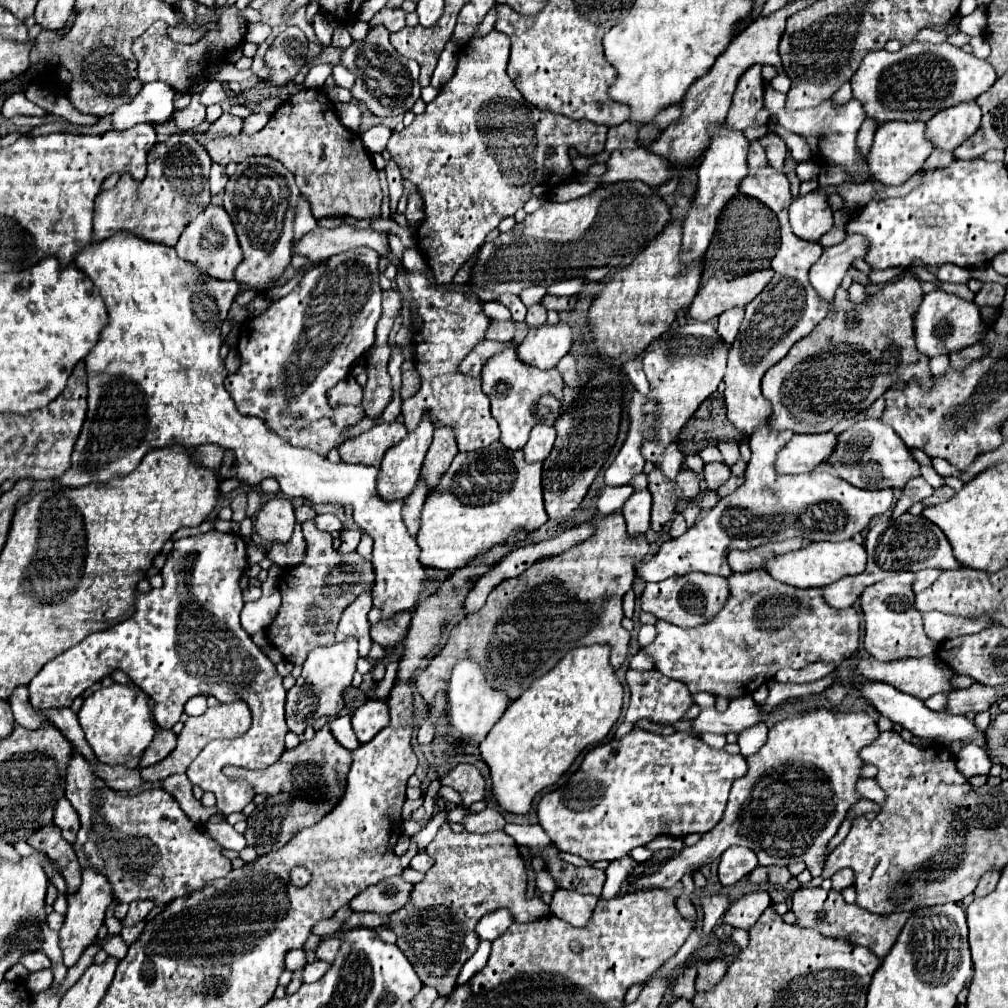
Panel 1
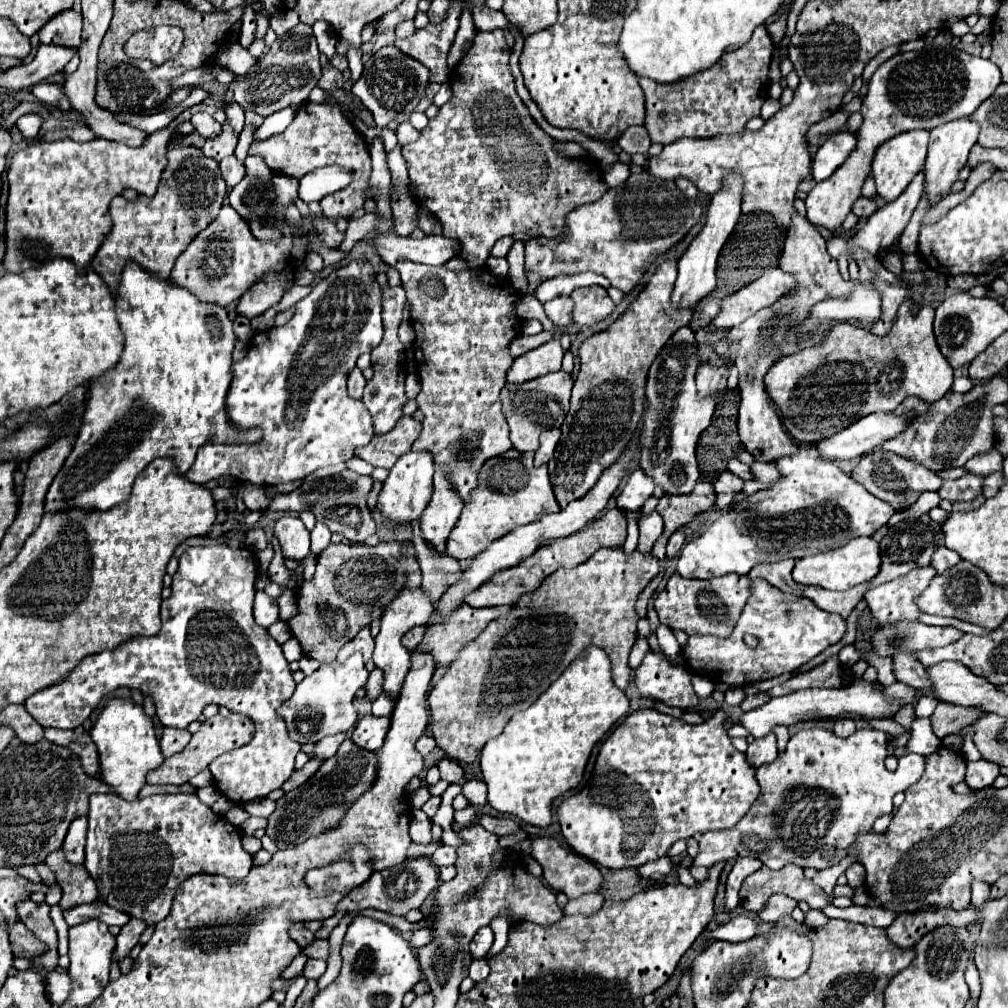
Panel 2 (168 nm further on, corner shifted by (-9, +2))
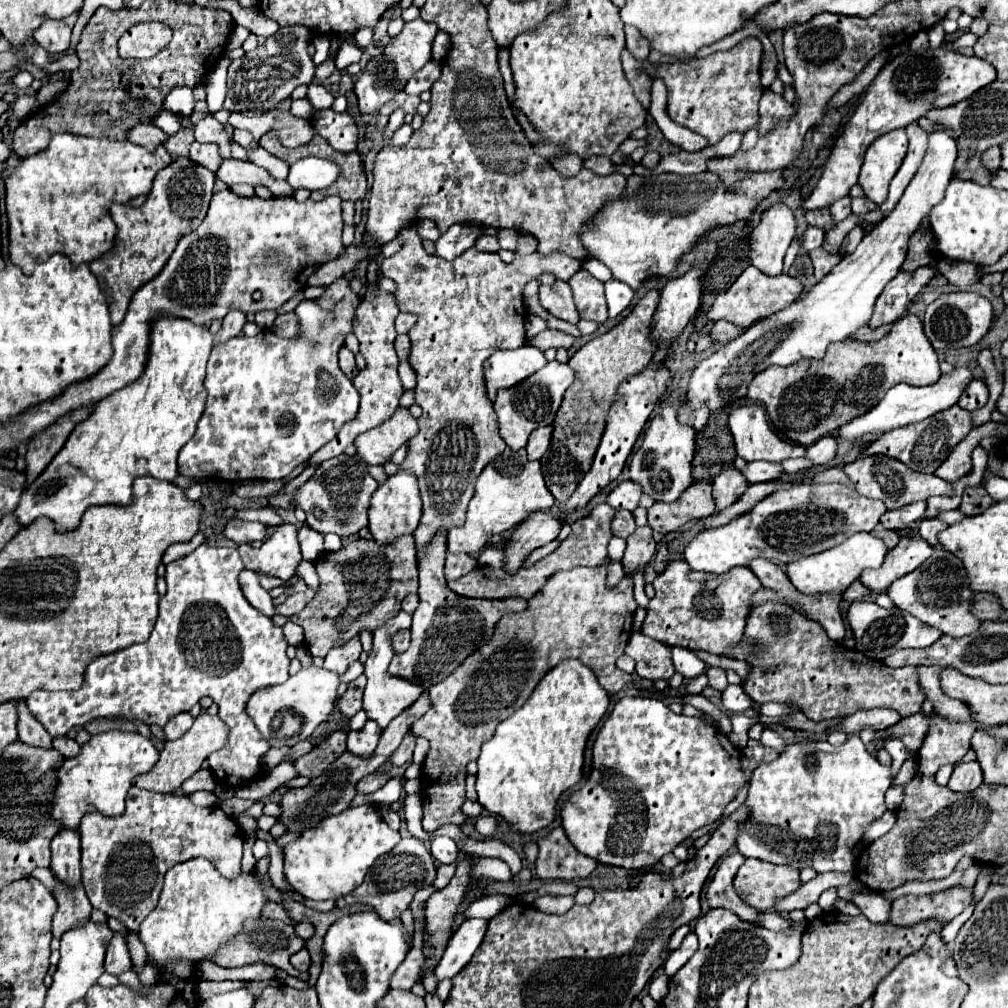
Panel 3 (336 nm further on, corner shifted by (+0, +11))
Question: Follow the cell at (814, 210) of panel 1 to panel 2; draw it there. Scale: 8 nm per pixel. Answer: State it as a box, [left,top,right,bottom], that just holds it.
[807,47,1001,231]

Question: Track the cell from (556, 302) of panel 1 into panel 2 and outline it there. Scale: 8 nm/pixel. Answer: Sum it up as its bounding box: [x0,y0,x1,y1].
[571,285,615,327]

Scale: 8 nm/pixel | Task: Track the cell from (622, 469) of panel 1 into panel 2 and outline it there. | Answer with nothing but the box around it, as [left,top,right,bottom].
[617,469,655,511]

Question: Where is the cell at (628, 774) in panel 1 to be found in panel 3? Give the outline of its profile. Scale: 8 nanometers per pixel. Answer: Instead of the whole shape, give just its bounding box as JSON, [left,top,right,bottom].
[560,696,746,870]

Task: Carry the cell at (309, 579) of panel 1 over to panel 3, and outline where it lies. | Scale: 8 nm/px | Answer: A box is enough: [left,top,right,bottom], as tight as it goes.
[290,534,418,658]

